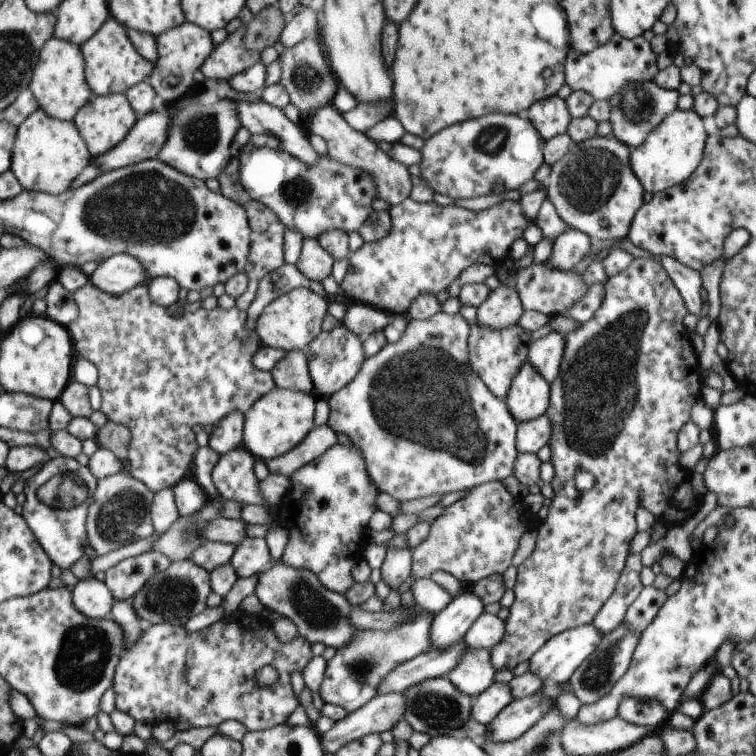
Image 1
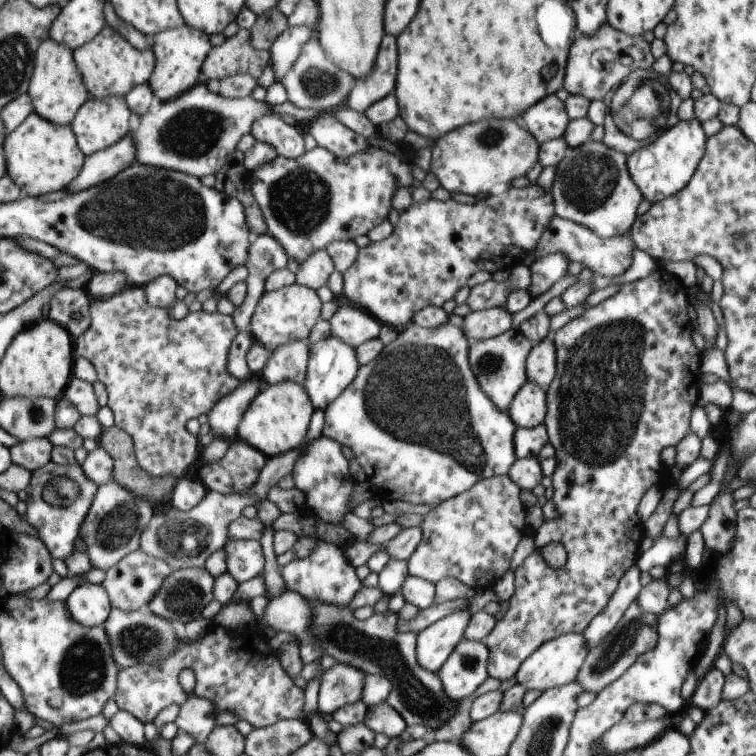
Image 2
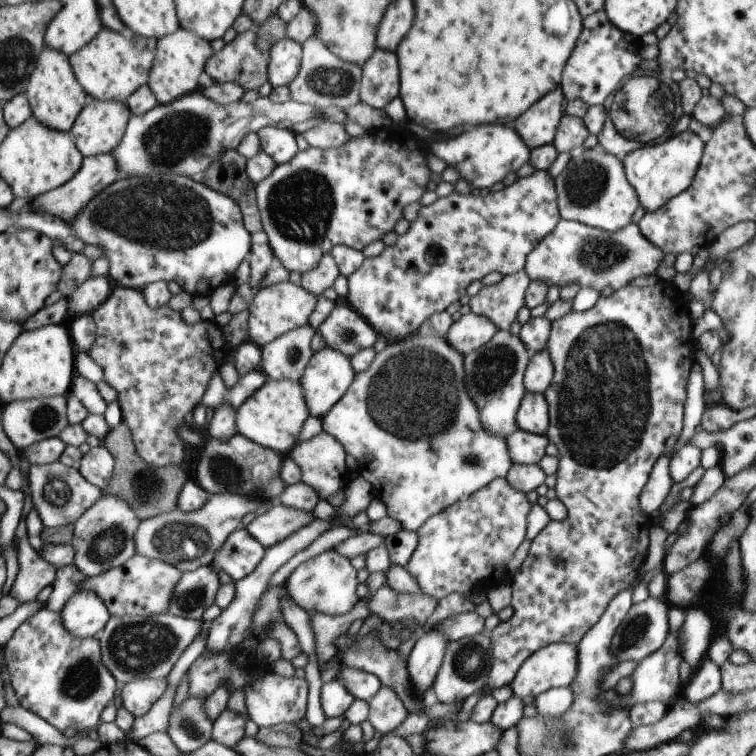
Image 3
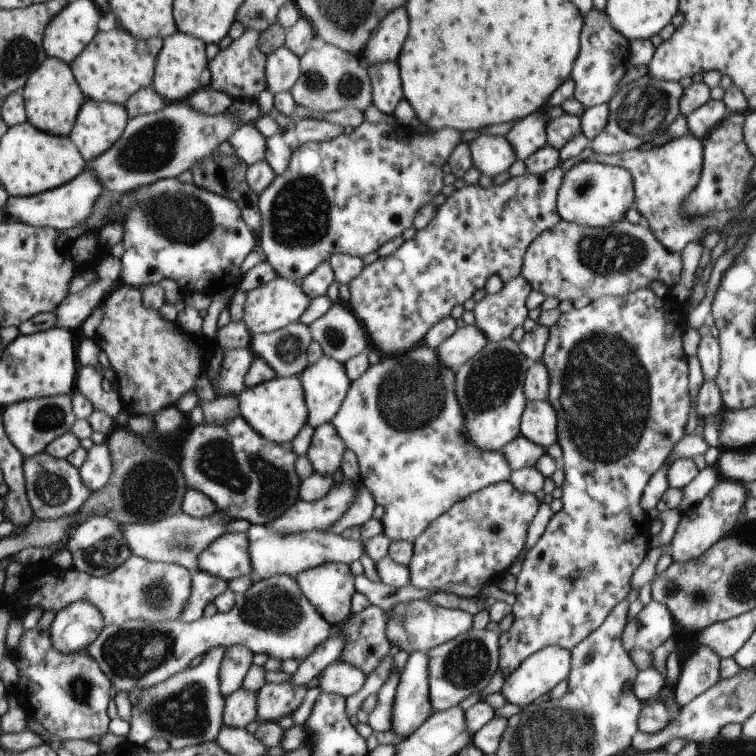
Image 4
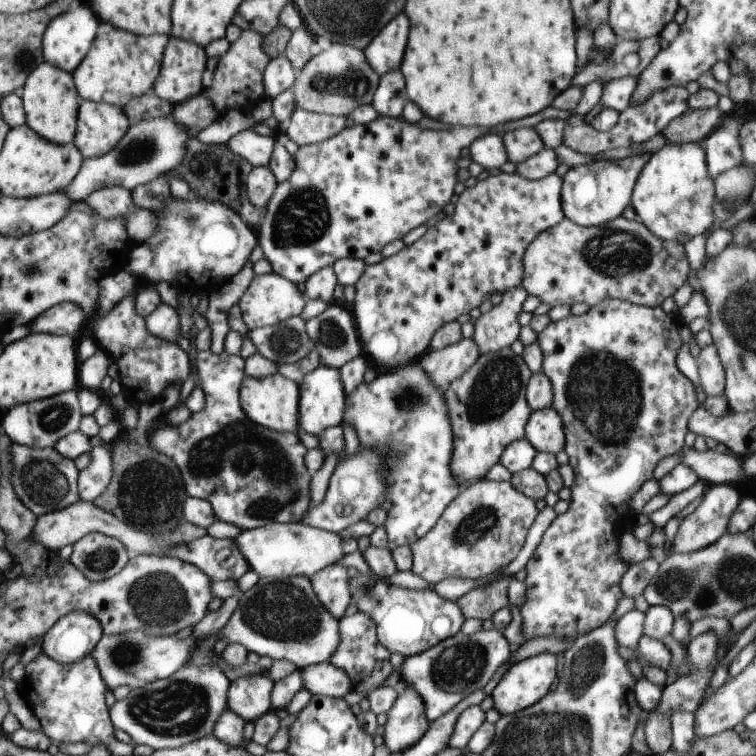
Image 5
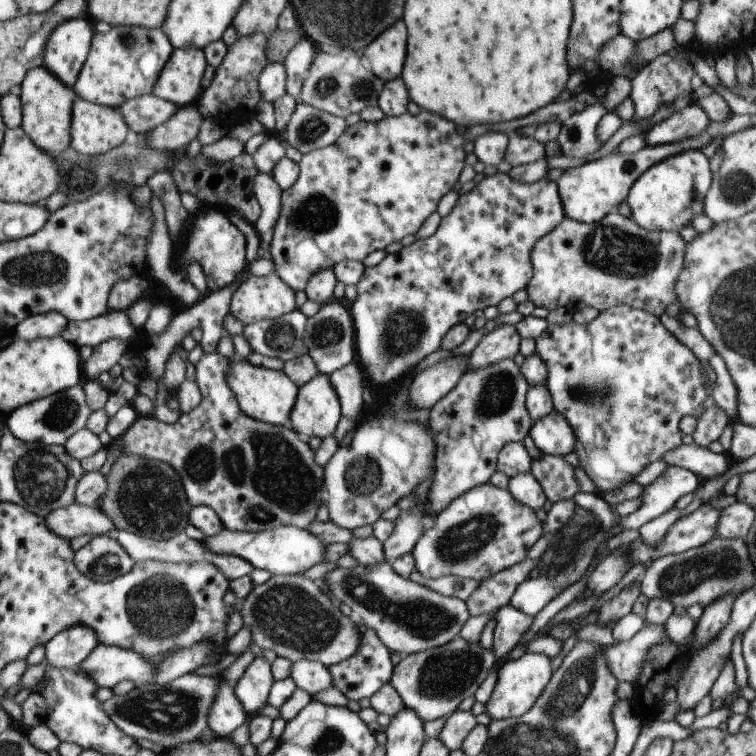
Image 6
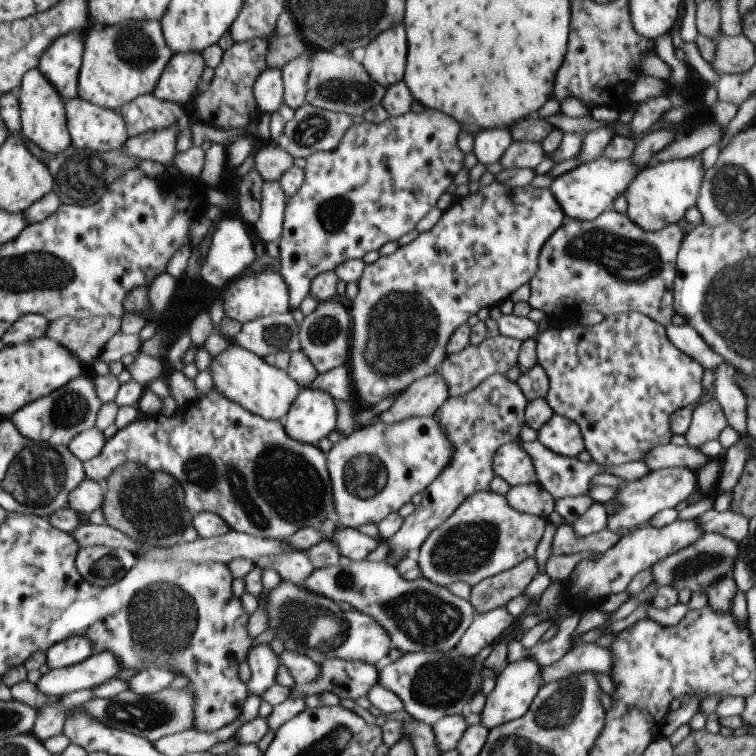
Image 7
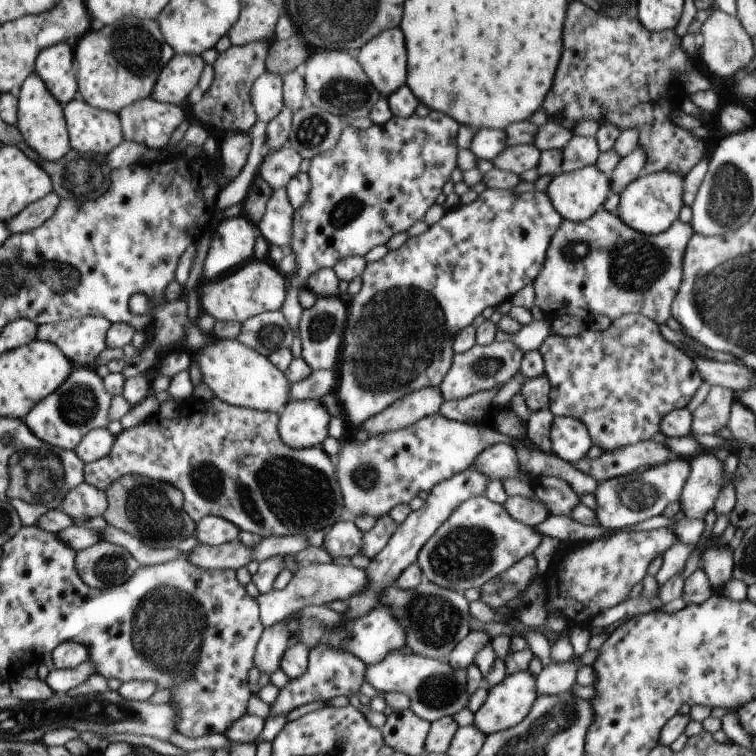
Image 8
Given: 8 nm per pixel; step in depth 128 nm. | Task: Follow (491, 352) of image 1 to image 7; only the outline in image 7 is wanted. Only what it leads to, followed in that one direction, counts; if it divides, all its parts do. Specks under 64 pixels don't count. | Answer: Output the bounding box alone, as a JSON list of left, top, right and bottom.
[386,373,528,566]

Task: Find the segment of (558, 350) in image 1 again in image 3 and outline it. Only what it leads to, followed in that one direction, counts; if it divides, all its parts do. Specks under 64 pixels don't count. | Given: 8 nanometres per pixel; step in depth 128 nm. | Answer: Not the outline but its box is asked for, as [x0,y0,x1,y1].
[523,349,553,393]

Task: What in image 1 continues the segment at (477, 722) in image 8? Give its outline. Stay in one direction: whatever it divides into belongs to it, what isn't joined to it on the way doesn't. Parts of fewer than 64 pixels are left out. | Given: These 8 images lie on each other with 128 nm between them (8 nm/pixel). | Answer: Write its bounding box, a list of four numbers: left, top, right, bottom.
[528,624,602,683]

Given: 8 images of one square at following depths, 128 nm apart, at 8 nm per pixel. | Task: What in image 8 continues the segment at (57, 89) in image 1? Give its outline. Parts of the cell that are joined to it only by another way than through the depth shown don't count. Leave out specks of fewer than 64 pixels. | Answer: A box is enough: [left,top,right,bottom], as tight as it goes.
[15,72,70,163]

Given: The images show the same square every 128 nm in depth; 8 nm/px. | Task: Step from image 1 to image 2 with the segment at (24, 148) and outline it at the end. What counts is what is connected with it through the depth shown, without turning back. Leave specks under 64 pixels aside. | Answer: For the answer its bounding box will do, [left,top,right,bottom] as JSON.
[4,113,86,197]

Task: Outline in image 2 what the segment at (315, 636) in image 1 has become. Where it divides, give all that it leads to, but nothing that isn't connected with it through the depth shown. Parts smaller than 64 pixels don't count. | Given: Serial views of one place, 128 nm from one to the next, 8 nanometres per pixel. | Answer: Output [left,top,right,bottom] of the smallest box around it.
[306,599,458,730]

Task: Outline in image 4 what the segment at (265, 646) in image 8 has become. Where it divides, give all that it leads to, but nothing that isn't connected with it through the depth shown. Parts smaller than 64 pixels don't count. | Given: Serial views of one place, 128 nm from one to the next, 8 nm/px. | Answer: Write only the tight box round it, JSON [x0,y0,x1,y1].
[224,688,257,727]

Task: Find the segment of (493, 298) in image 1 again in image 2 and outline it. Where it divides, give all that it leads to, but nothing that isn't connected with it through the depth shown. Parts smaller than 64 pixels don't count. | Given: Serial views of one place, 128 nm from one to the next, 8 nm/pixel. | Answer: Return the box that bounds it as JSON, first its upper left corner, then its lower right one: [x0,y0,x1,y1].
[461,307,512,342]

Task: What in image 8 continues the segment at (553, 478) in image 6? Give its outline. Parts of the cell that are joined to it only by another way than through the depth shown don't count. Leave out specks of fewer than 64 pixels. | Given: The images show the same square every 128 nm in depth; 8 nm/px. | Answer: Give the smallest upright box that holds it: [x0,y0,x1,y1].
[330,413,514,519]

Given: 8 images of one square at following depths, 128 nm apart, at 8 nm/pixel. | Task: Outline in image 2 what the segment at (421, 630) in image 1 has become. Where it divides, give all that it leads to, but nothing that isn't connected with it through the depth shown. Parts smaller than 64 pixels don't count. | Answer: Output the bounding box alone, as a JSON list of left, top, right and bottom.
[317,663,366,716]

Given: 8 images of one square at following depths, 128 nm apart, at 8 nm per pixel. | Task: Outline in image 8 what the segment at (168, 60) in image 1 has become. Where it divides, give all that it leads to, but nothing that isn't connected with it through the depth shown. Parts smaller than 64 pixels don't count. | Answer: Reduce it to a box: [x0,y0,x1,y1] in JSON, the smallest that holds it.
[153,54,204,105]

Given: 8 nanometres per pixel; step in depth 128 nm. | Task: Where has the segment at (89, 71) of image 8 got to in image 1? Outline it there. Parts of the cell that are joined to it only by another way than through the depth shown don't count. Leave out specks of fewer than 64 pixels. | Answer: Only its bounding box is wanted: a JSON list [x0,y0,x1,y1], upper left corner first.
[82,17,153,95]

